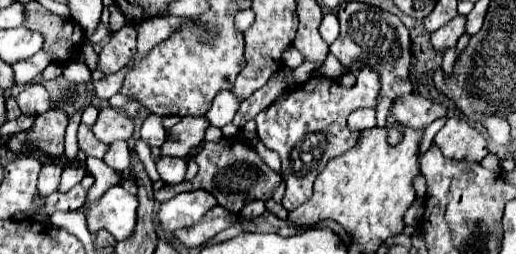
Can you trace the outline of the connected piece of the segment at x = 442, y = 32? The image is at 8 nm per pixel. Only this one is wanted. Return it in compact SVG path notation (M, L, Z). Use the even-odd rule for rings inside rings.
M456 16L454 22L450 22L450 26L442 26L440 30L436 30L432 36L430 36L430 44L436 52L444 54L448 48L454 48L460 34L464 32L464 22L466 18L464 16Z

